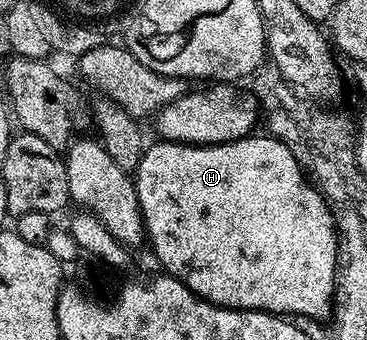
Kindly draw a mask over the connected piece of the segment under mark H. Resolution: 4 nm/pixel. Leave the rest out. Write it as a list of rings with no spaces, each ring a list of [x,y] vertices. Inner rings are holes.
[[[250,134],[232,140],[231,142],[223,142],[222,144],[176,144],[174,140],[161,140],[157,144],[150,143],[145,149],[143,158],[139,162],[135,173],[135,183],[137,186],[137,197],[139,198],[139,206],[141,207],[141,219],[145,225],[147,233],[147,244],[153,247],[153,252],[157,255],[157,260],[162,264],[164,271],[170,276],[174,276],[179,282],[187,285],[191,291],[200,300],[206,300],[212,304],[218,304],[221,308],[242,308],[243,310],[251,310],[252,312],[272,312],[274,316],[283,316],[286,318],[298,318],[306,316],[309,319],[324,321],[330,315],[334,306],[334,292],[337,284],[337,274],[339,271],[339,233],[337,226],[333,222],[333,212],[329,209],[329,203],[317,192],[317,189],[306,179],[306,175],[302,172],[300,165],[297,164],[295,158],[292,157],[291,150],[287,148],[282,140],[278,140],[276,136],[270,134]]]

